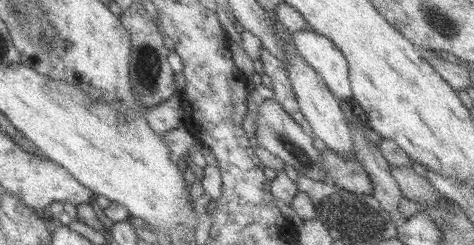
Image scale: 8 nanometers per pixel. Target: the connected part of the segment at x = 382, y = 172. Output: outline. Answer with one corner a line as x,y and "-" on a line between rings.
360,121
350,124
354,159
369,177
373,189
370,196
390,215
392,223
398,226
407,218
398,210
398,202
402,199
401,191
389,172
389,164
374,144
374,137
363,126

